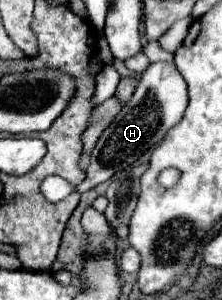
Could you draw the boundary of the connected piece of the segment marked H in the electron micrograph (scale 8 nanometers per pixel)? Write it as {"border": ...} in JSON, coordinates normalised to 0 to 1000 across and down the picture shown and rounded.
{"border":[[[752,203],[680,210],[662,243],[635,250],[635,270],[626,270],[590,337],[572,337],[554,350],[554,363],[536,370],[518,403],[446,457],[437,490],[419,497],[419,517],[410,517],[410,550],[392,563],[392,590],[365,617],[324,623],[266,587],[216,587],[180,617],[189,647],[221,673],[248,677],[324,640],[383,643],[383,637],[419,630],[428,617],[500,597],[509,577],[599,550],[644,510],[707,490],[734,470],[743,443],[815,403],[833,357],[842,357],[842,277],[833,277],[824,250],[806,243],[806,230],[788,223],[788,210],[752,210]]]}

